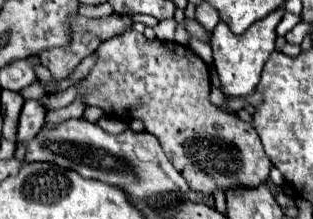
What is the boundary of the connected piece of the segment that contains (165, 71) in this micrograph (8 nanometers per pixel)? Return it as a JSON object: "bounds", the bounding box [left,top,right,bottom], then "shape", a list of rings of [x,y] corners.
{"bounds":[41,29,273,195],"shape":[[[129,29],[123,35],[117,35],[101,43],[95,55],[97,61],[85,79],[77,81],[77,85],[71,85],[69,89],[57,95],[45,95],[41,99],[47,109],[61,109],[73,103],[75,99],[81,99],[85,105],[103,109],[107,117],[141,119],[145,131],[159,139],[163,151],[167,153],[175,169],[187,179],[189,187],[205,195],[213,195],[217,189],[221,191],[229,191],[229,189],[235,191],[243,187],[255,189],[269,179],[269,171],[273,163],[265,155],[257,131],[253,129],[251,123],[241,121],[235,113],[223,111],[221,107],[209,101],[209,93],[211,93],[209,67],[189,47],[179,45],[175,41],[159,41],[159,39],[149,41],[143,33]]]}

